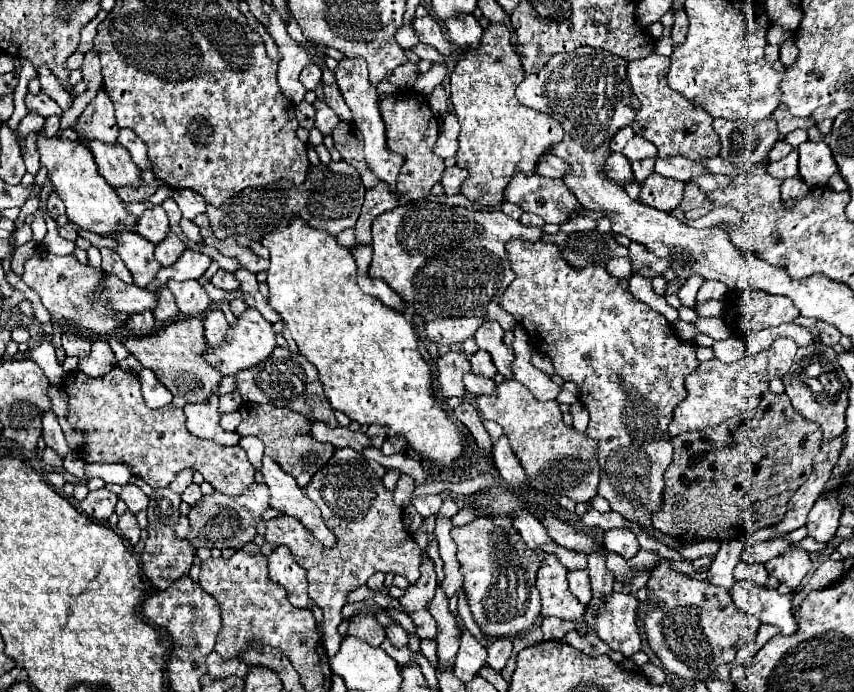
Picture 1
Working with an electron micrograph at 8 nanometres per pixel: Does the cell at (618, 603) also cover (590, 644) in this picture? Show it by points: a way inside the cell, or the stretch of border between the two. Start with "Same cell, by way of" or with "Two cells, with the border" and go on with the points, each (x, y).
Two cells, with the border (587, 633), (595, 631), (599, 639), (607, 644), (607, 647), (610, 647), (613, 651), (619, 651), (625, 658)

